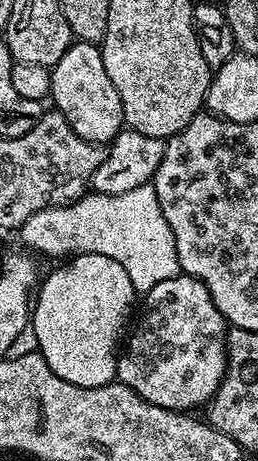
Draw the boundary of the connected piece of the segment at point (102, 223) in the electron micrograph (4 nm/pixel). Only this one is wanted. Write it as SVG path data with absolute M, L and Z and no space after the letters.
M151 183L129 189L129 193L88 193L68 207L41 209L17 228L18 235L25 246L32 247L27 249L40 251L43 255L113 257L113 261L129 273L129 281L133 281L139 293L145 293L153 289L153 285L180 274L173 229L169 229L169 221L165 221L165 213L161 213L161 205Z

